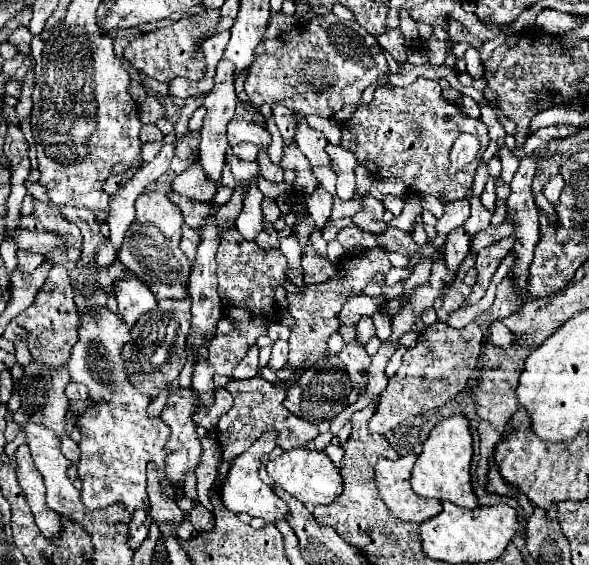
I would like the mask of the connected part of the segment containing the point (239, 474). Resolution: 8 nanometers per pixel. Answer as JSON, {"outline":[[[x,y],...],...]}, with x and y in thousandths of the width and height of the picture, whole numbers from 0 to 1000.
{"outline":[[[447,768],[447,775],[440,775],[433,782],[433,789],[426,789],[419,800],[413,800],[409,807],[396,811],[392,818],[392,832],[382,839],[379,853],[365,853],[365,864],[368,864],[368,874],[372,874],[372,885],[379,888],[379,896],[385,896],[392,906],[399,910],[423,910],[423,913],[436,913],[436,917],[447,917],[450,924],[470,924],[477,917],[487,913],[487,892],[480,885],[474,885],[460,860],[450,857],[443,846],[440,846],[440,814],[460,800],[467,793],[467,768]]]}

